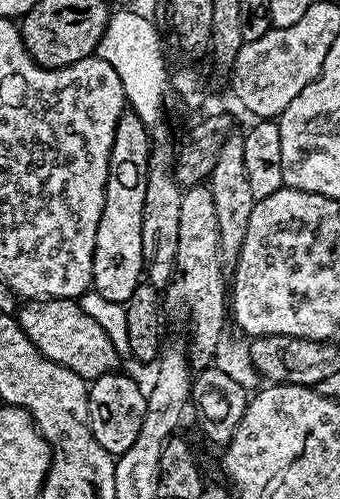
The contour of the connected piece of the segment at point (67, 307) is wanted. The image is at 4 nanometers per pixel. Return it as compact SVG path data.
M31 300L23 303L16 313L18 325L38 350L49 360L72 370L89 382L119 367L120 354L104 334L100 322L84 314L81 303L72 300Z

